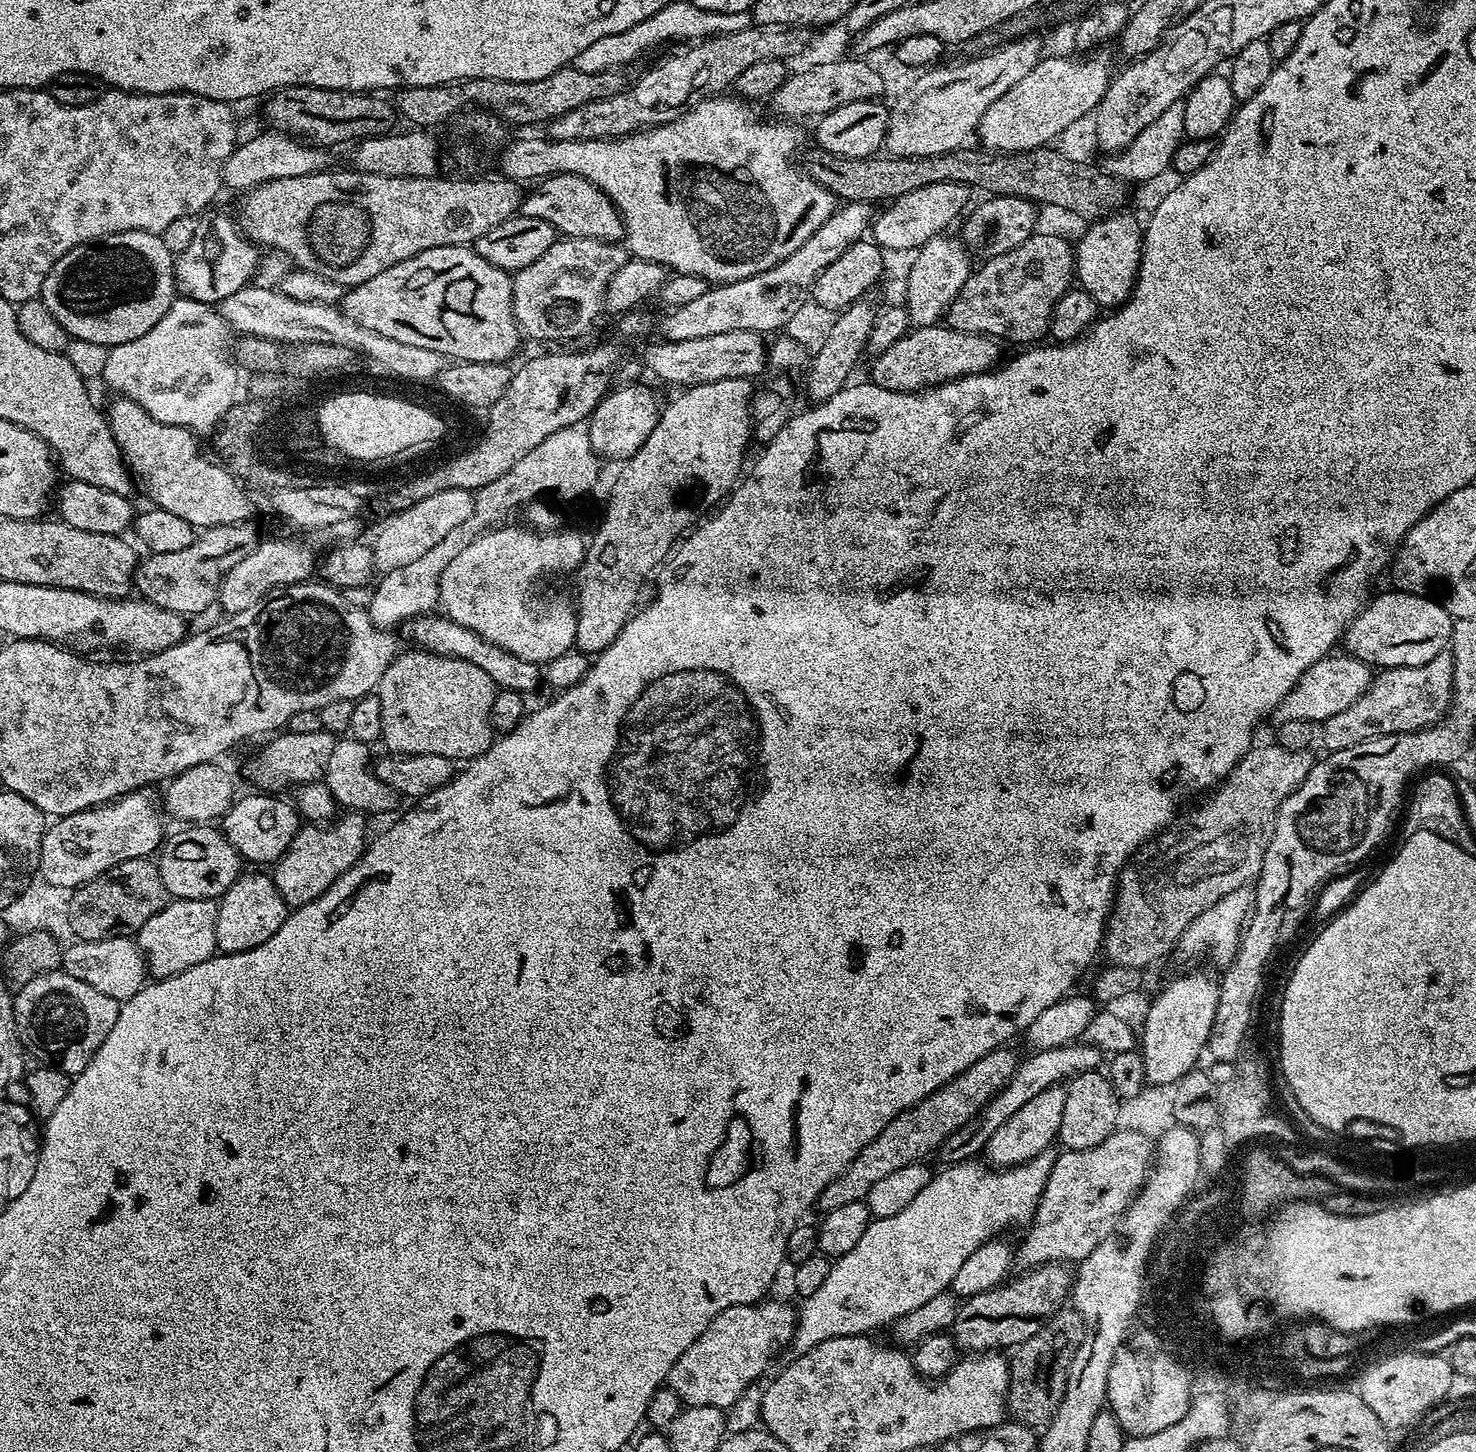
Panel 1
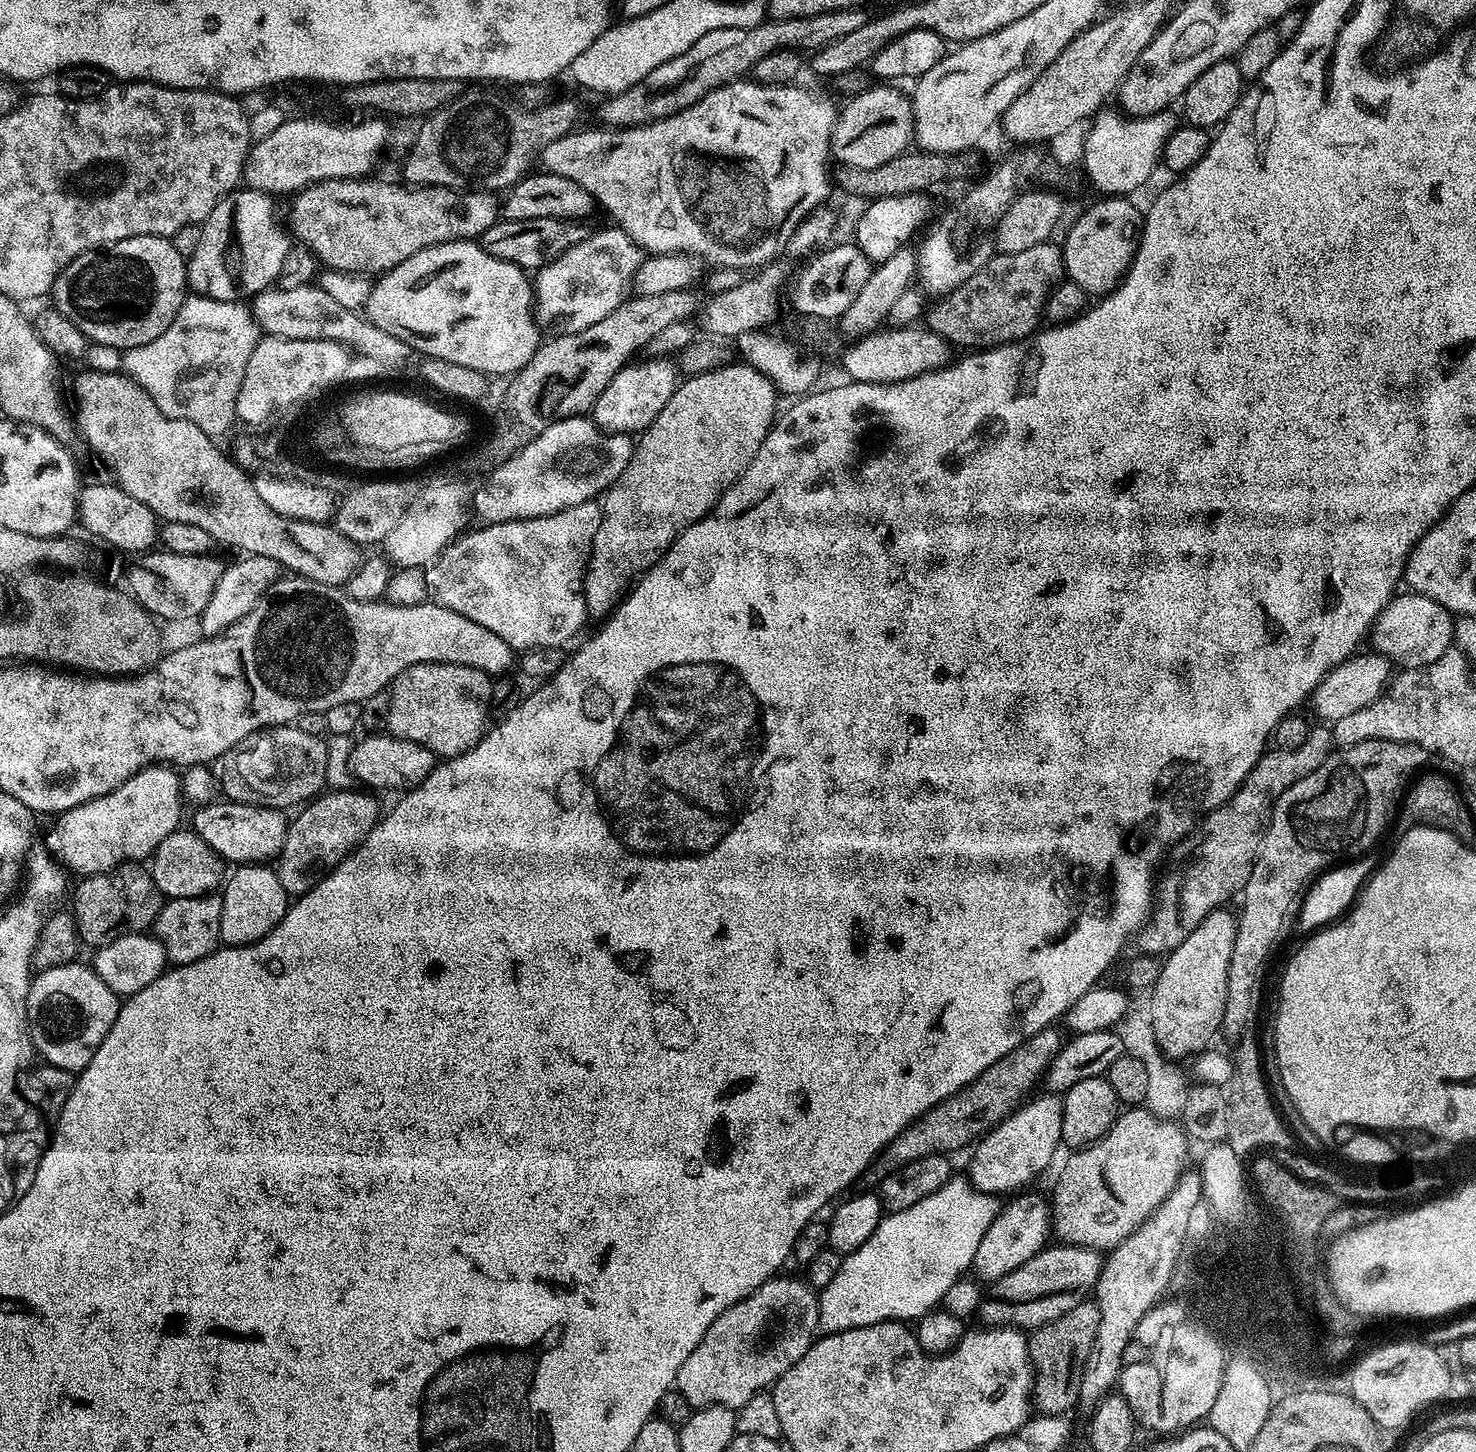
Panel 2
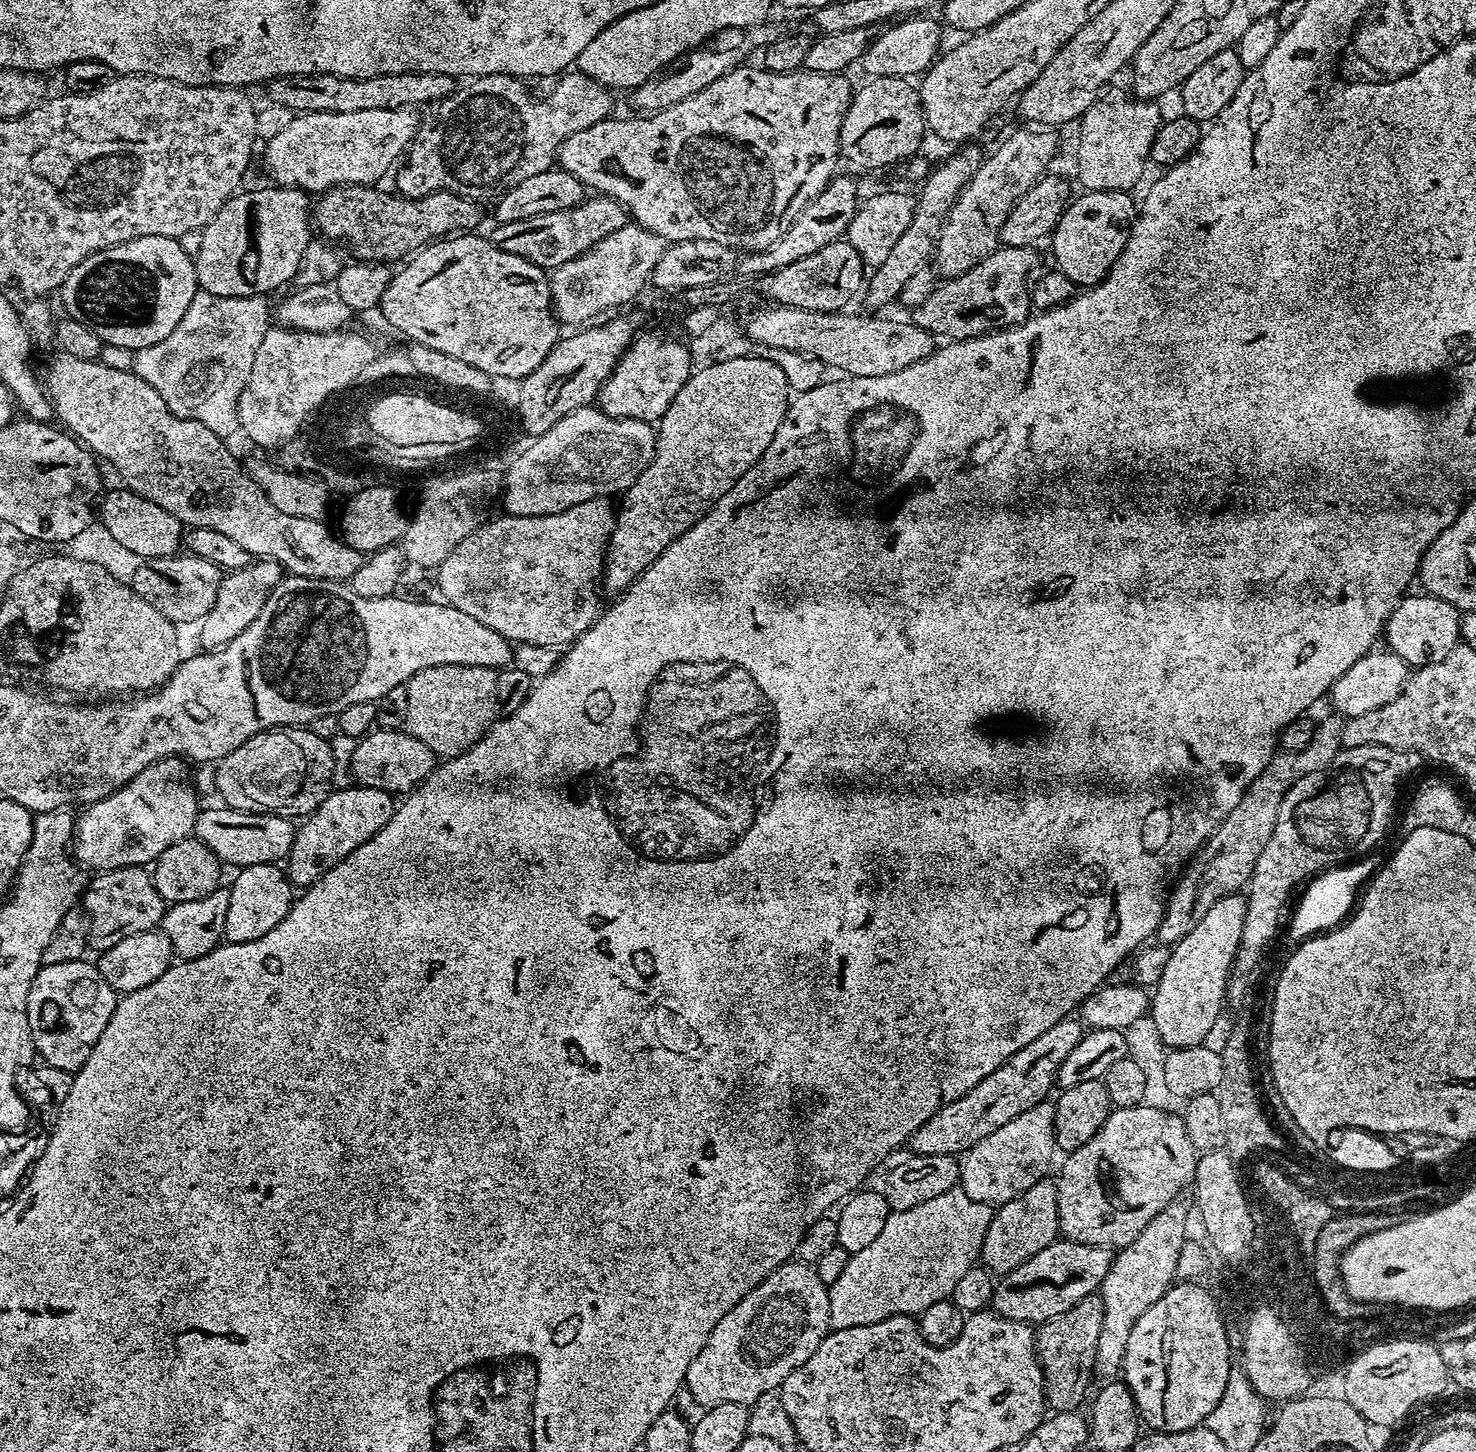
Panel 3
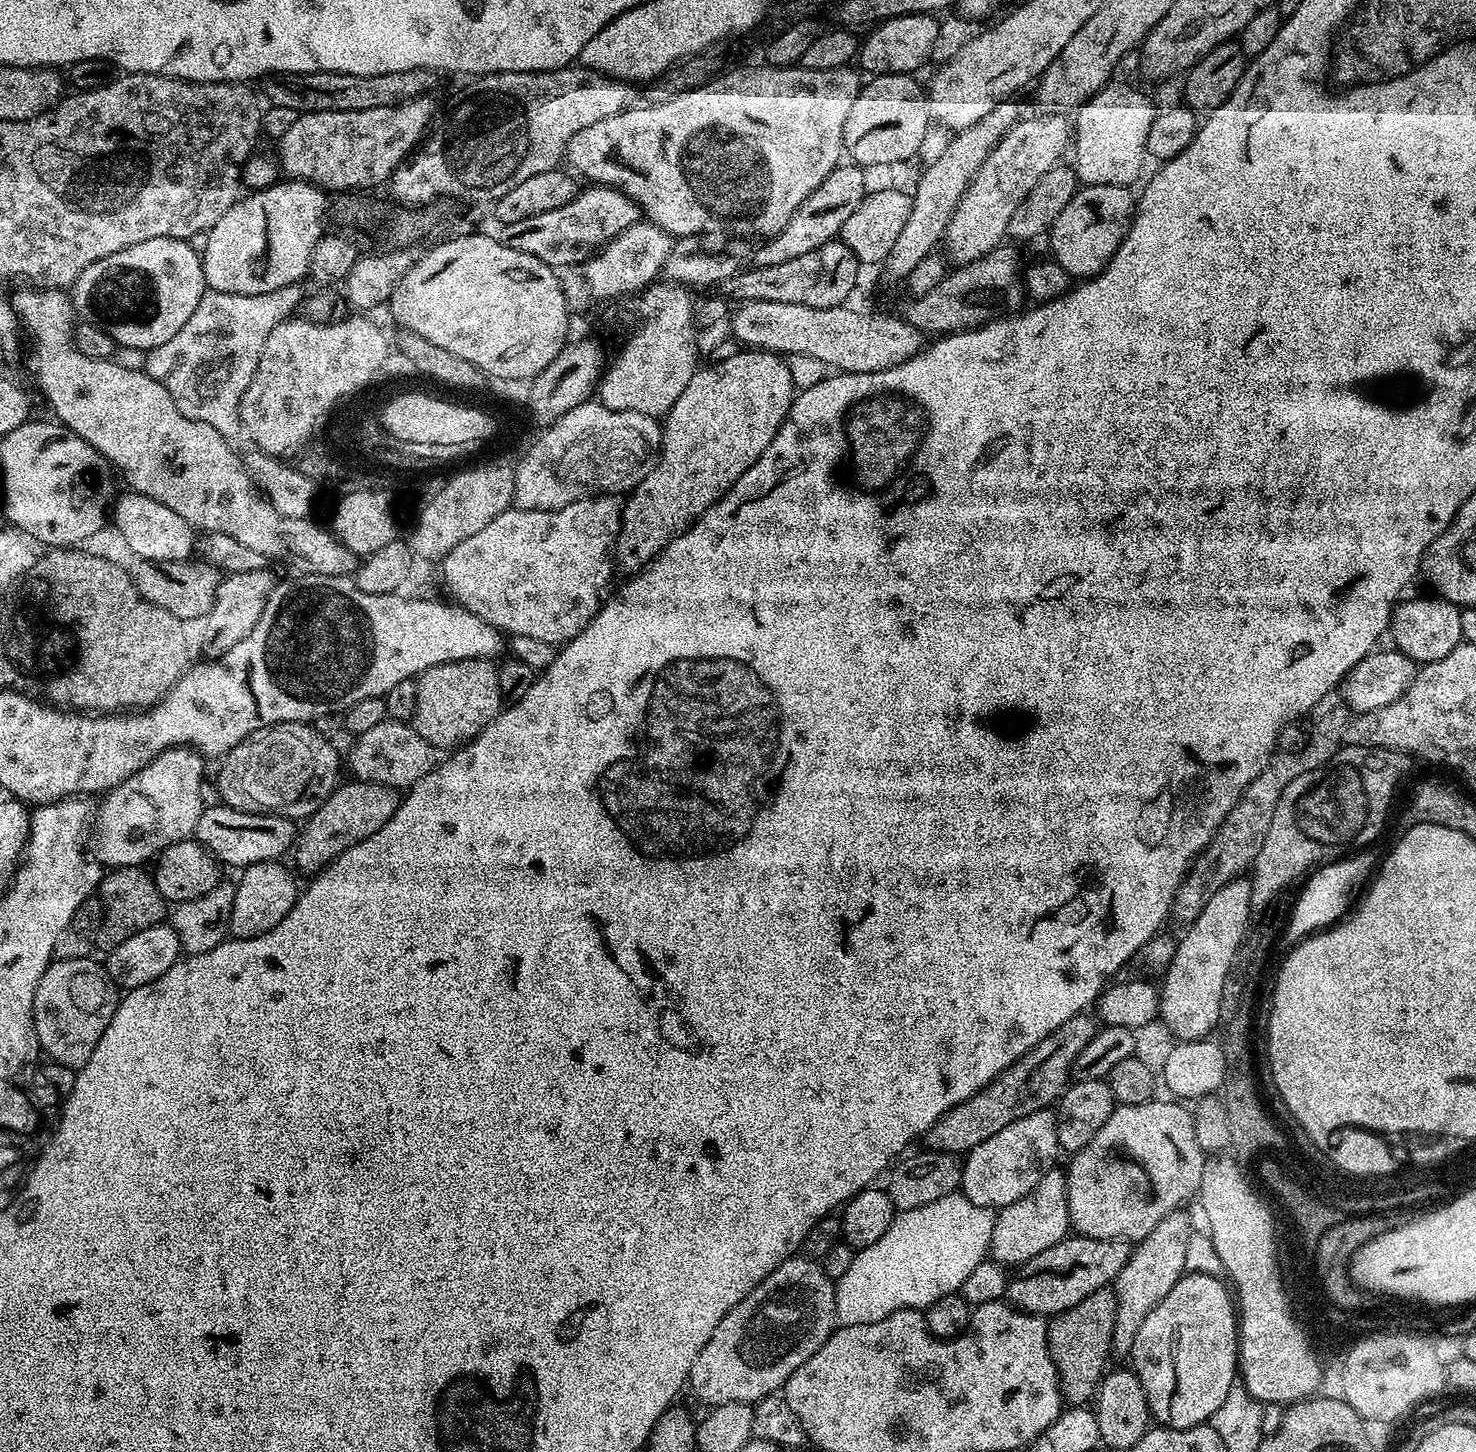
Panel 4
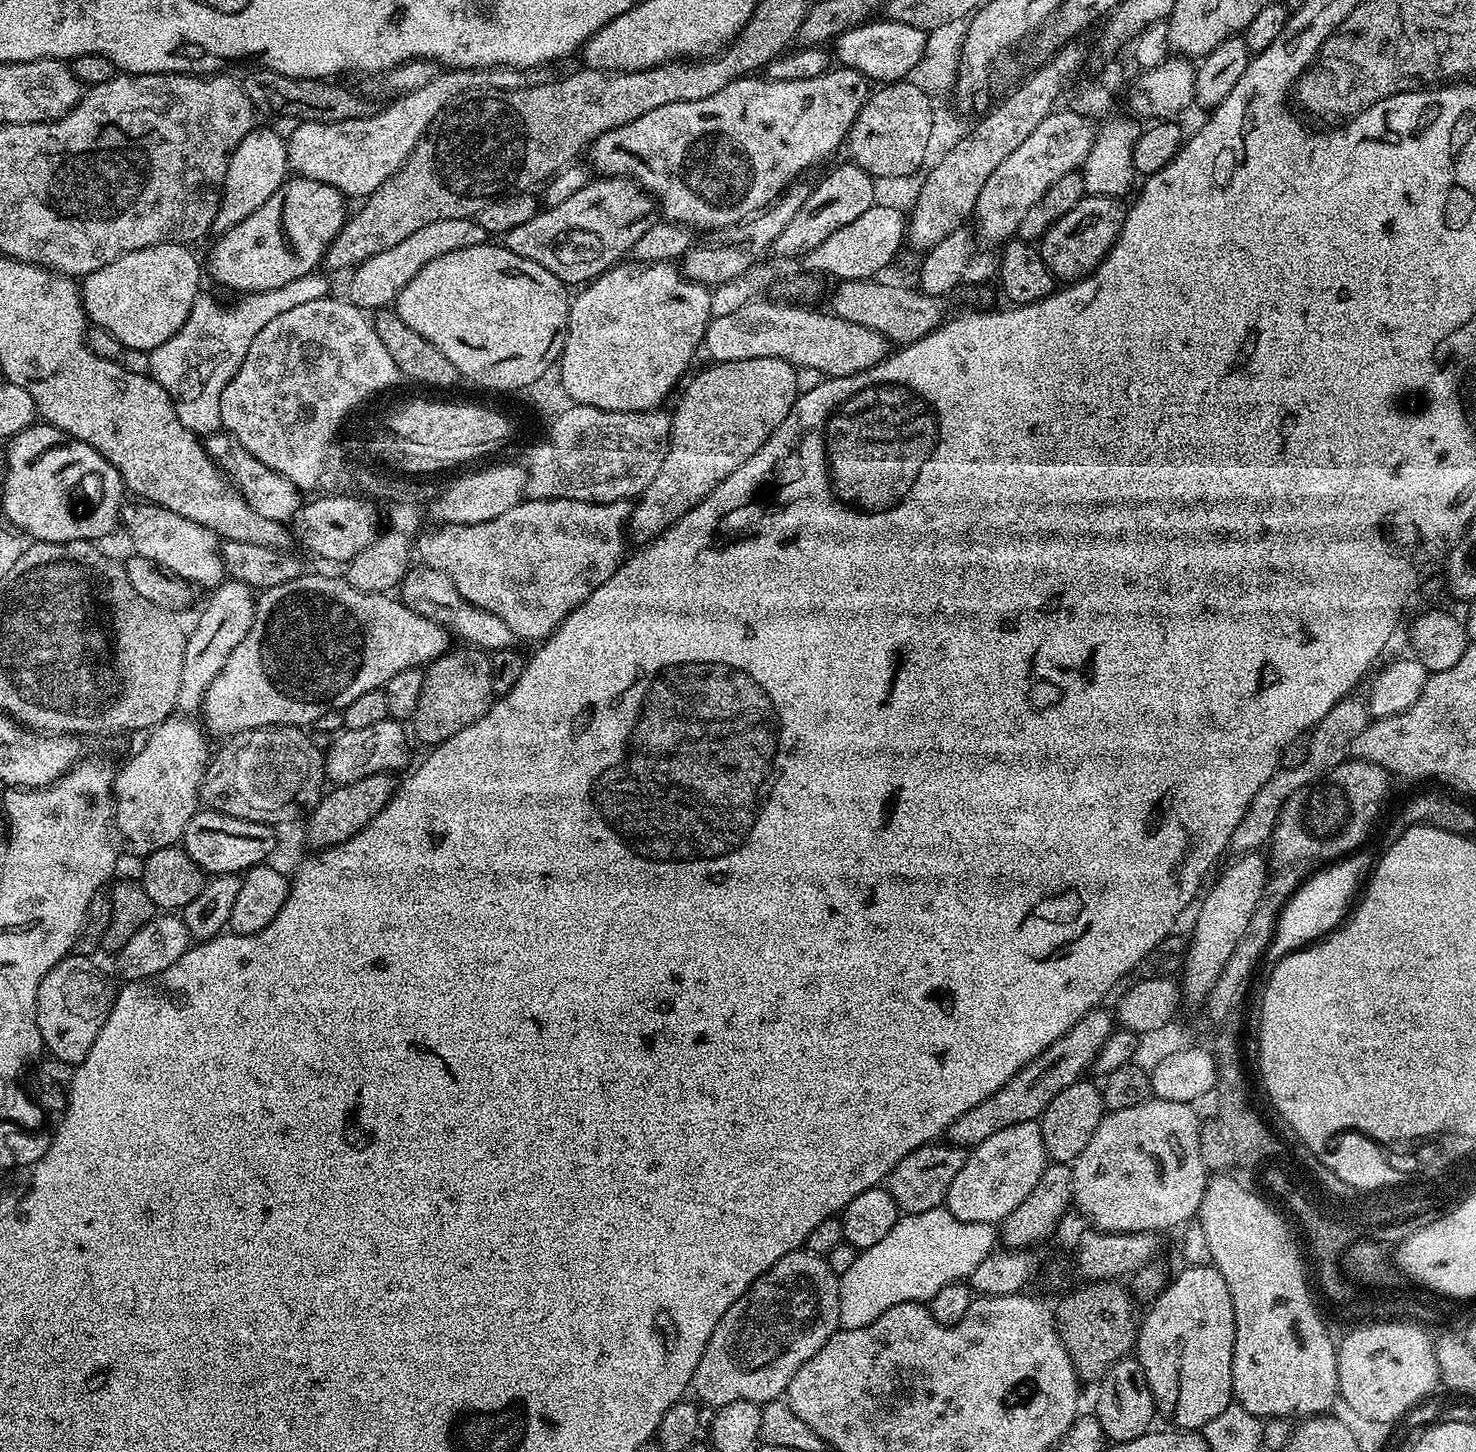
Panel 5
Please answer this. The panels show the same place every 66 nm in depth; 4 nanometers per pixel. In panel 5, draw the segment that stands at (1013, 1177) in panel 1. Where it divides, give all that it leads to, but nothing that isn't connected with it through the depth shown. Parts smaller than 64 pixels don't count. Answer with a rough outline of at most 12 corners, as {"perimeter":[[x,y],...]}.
{"perimeter":[[901,1215],[839,1273],[840,1328],[967,1281],[993,1225]]}

